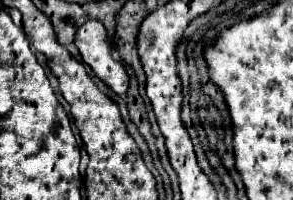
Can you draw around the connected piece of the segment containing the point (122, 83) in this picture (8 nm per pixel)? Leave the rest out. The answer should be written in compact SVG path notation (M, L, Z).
M85 21L75 37L75 45L83 61L103 79L117 95L125 95L129 89L129 75L125 67L113 59L107 29L101 21Z

